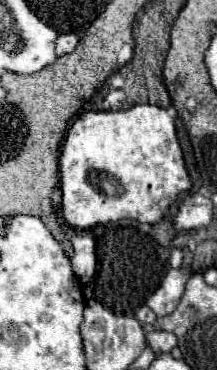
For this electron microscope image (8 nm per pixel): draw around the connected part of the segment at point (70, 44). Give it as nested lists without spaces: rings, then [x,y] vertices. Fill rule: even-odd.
[[[67,33],[67,35],[59,35],[57,39],[57,55],[67,55],[73,53],[75,47],[79,43],[79,37],[75,33]]]

